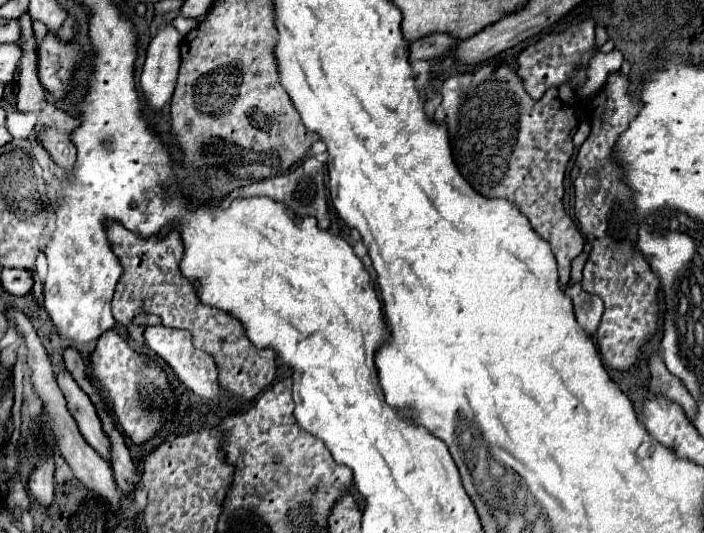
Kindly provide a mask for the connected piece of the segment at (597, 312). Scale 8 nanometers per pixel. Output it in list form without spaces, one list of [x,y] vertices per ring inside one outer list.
[[[579,283],[567,285],[565,293],[573,301],[573,309],[575,309],[575,317],[579,321],[579,325],[589,335],[593,335],[595,329],[597,329],[597,325],[599,325],[599,321],[601,321],[601,315],[603,315],[603,301],[599,297],[595,297],[595,295],[585,293]]]

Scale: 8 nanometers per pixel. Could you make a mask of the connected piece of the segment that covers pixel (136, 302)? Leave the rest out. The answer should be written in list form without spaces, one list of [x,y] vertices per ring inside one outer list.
[[[113,223],[107,229],[107,237],[113,253],[119,257],[125,269],[115,289],[113,317],[127,329],[127,335],[133,341],[145,345],[145,327],[133,325],[133,319],[139,313],[151,313],[157,315],[161,319],[161,325],[165,327],[191,331],[193,345],[215,359],[219,369],[219,387],[225,391],[225,395],[239,401],[251,401],[265,387],[271,385],[275,377],[275,353],[271,349],[255,349],[243,335],[243,329],[237,319],[233,319],[225,311],[207,307],[197,301],[195,287],[187,279],[183,279],[179,271],[179,261],[183,259],[183,245],[175,231],[167,233],[165,237],[141,239],[139,235],[127,231],[123,225]]]

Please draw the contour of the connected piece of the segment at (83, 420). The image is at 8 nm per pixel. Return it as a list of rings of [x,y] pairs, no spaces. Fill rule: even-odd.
[[[59,367],[57,371],[57,385],[61,387],[65,399],[67,399],[67,409],[73,413],[73,419],[77,421],[77,427],[85,441],[103,457],[109,461],[109,439],[105,437],[101,429],[101,421],[89,401],[89,397],[81,391],[81,387],[75,383],[75,379],[69,375],[65,367]]]

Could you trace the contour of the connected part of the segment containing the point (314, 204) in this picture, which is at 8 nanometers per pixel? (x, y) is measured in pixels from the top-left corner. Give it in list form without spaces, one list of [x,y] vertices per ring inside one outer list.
[[[305,157],[289,175],[263,181],[261,195],[283,201],[297,215],[317,217],[323,229],[329,229],[329,209],[325,199],[323,163],[315,157]]]

